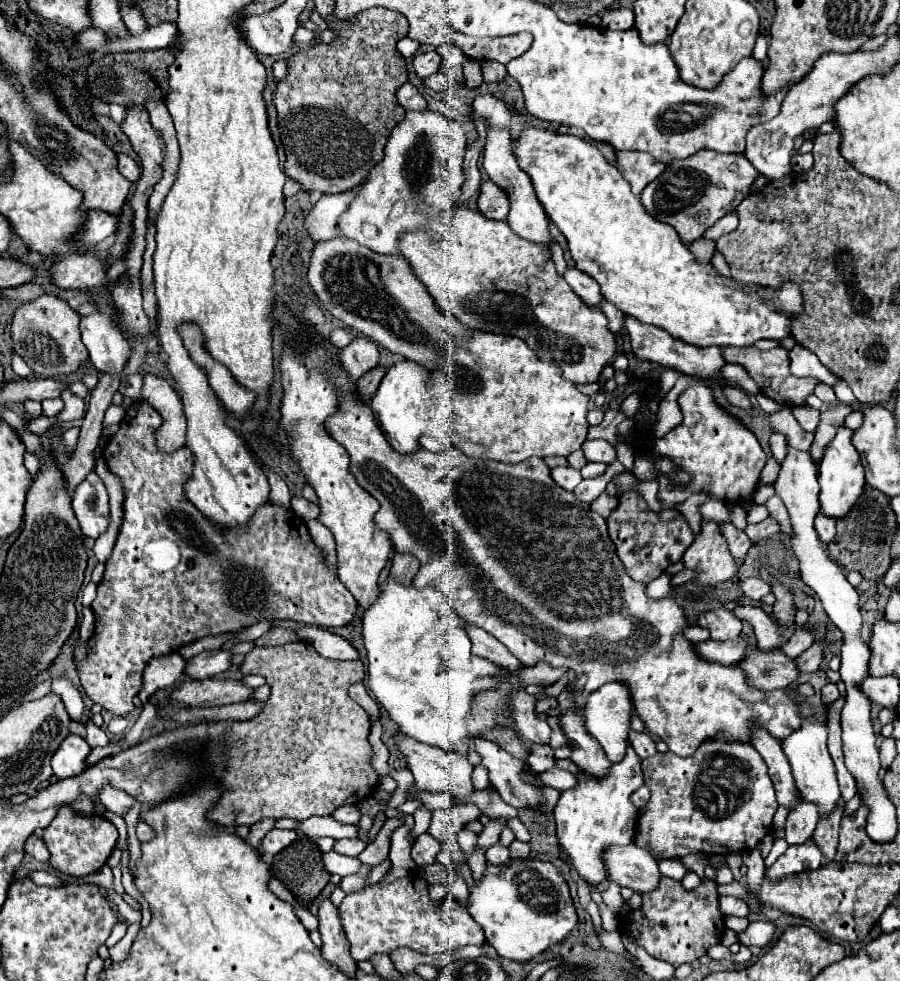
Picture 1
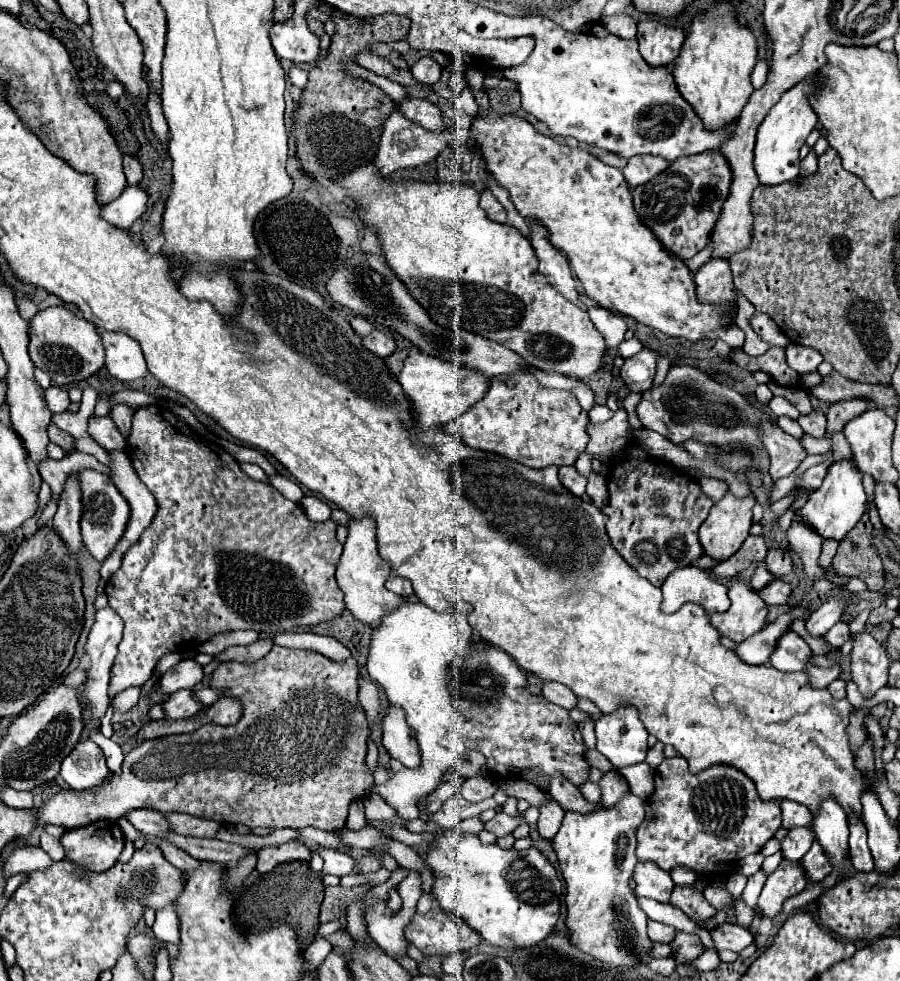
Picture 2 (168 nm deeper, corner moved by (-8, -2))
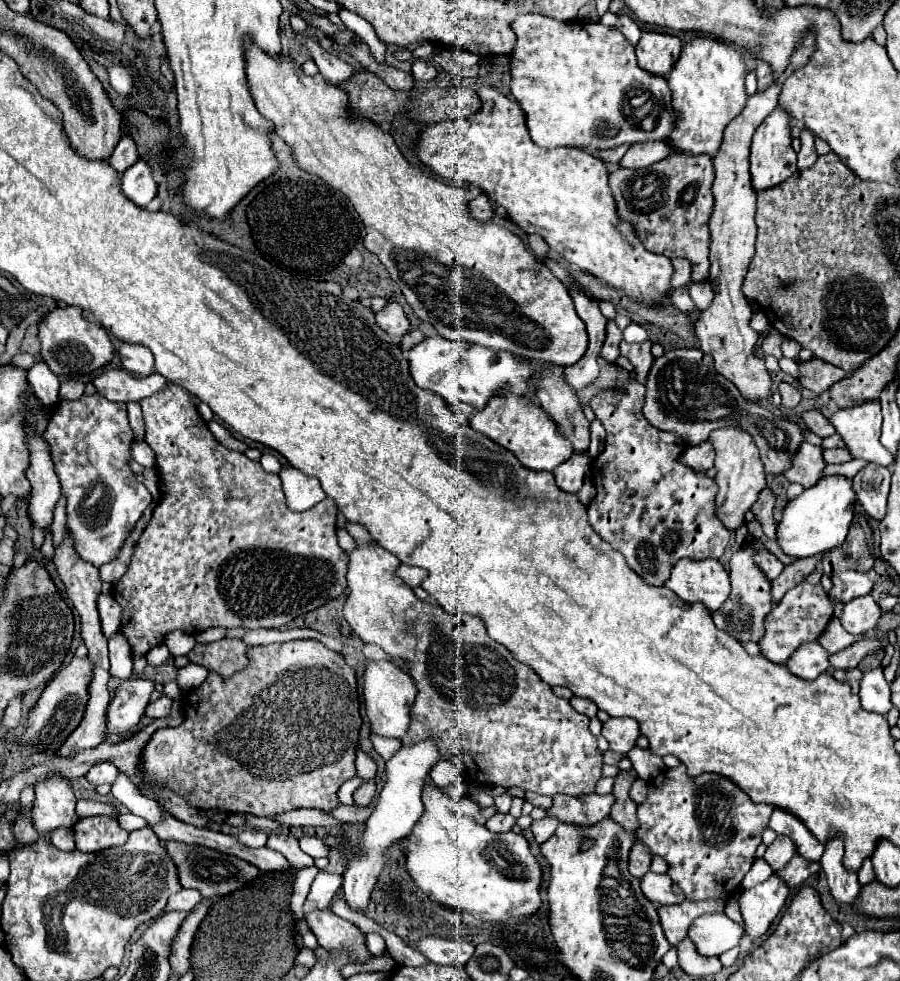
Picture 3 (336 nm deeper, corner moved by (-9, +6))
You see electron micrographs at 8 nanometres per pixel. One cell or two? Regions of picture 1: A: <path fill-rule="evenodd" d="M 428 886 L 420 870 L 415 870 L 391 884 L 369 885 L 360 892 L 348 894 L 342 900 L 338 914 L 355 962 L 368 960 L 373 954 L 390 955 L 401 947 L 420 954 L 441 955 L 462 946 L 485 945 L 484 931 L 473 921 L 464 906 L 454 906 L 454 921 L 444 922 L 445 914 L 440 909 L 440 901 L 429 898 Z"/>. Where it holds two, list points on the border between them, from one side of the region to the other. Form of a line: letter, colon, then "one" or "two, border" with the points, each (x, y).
A: one

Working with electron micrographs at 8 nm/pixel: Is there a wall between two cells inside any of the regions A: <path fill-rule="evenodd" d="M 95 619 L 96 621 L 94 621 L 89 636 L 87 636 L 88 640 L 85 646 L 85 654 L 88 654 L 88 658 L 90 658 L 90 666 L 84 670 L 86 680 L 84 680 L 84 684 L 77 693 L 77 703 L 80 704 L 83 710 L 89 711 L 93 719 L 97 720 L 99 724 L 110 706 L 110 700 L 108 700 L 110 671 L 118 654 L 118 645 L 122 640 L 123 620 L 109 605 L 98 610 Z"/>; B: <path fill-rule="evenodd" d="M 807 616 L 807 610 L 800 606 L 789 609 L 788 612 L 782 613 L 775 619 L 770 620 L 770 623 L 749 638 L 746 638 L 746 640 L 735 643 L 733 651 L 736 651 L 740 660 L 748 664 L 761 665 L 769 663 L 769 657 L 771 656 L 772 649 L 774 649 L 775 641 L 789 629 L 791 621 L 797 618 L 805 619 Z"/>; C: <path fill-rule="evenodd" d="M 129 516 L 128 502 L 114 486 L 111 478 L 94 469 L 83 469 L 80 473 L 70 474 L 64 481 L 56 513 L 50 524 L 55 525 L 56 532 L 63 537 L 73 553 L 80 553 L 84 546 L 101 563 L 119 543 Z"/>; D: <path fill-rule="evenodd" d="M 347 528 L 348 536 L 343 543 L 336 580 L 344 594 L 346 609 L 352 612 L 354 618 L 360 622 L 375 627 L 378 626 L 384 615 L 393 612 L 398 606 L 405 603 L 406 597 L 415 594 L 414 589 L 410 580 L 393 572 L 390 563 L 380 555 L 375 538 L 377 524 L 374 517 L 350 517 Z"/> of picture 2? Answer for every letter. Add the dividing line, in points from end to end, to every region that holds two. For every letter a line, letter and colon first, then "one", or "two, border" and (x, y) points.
A: one
B: one
C: two, border (79, 473), (82, 506), (79, 525), (80, 539), (83, 545)
D: two, border (392, 571), (385, 579), (384, 584), (388, 589), (405, 598)

